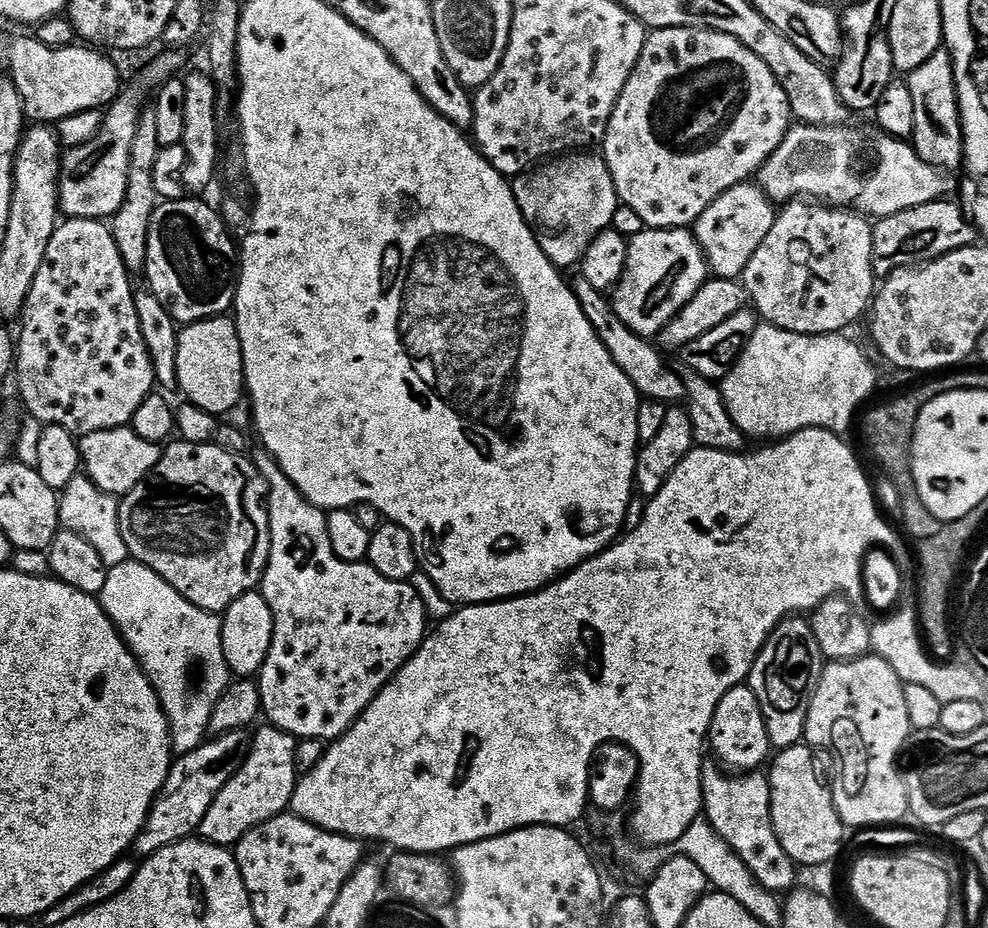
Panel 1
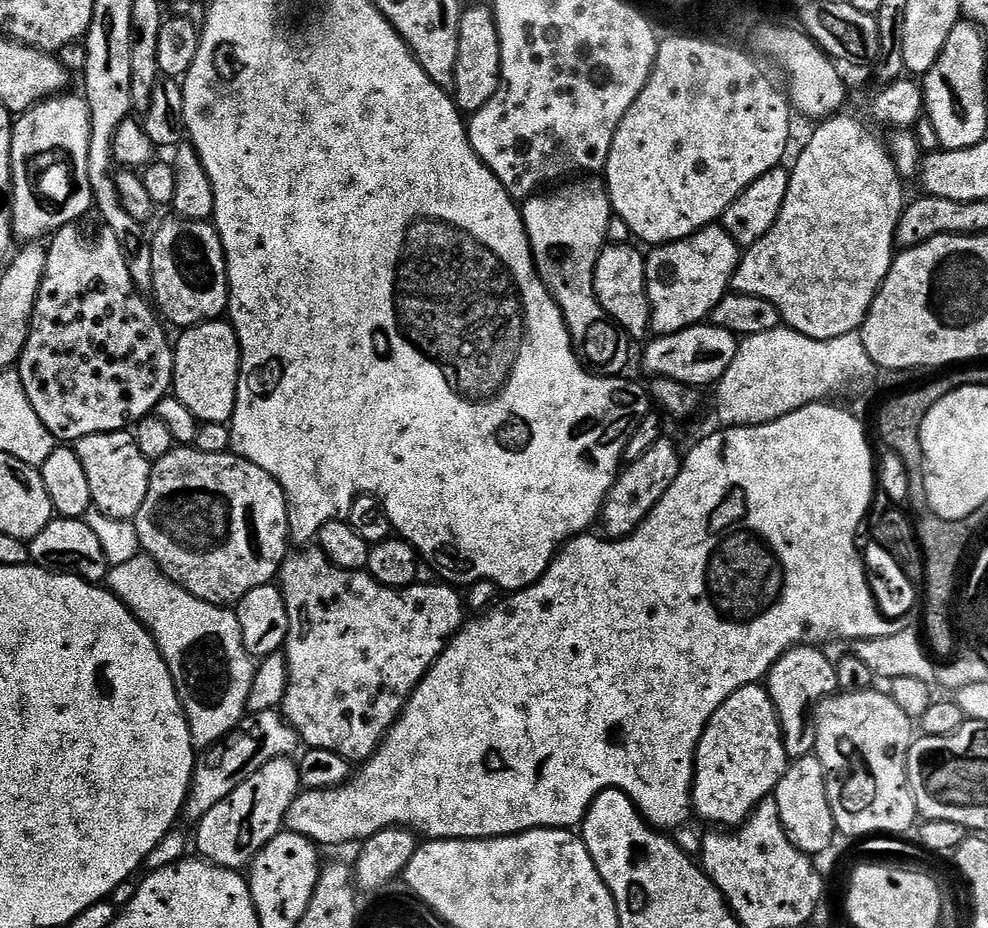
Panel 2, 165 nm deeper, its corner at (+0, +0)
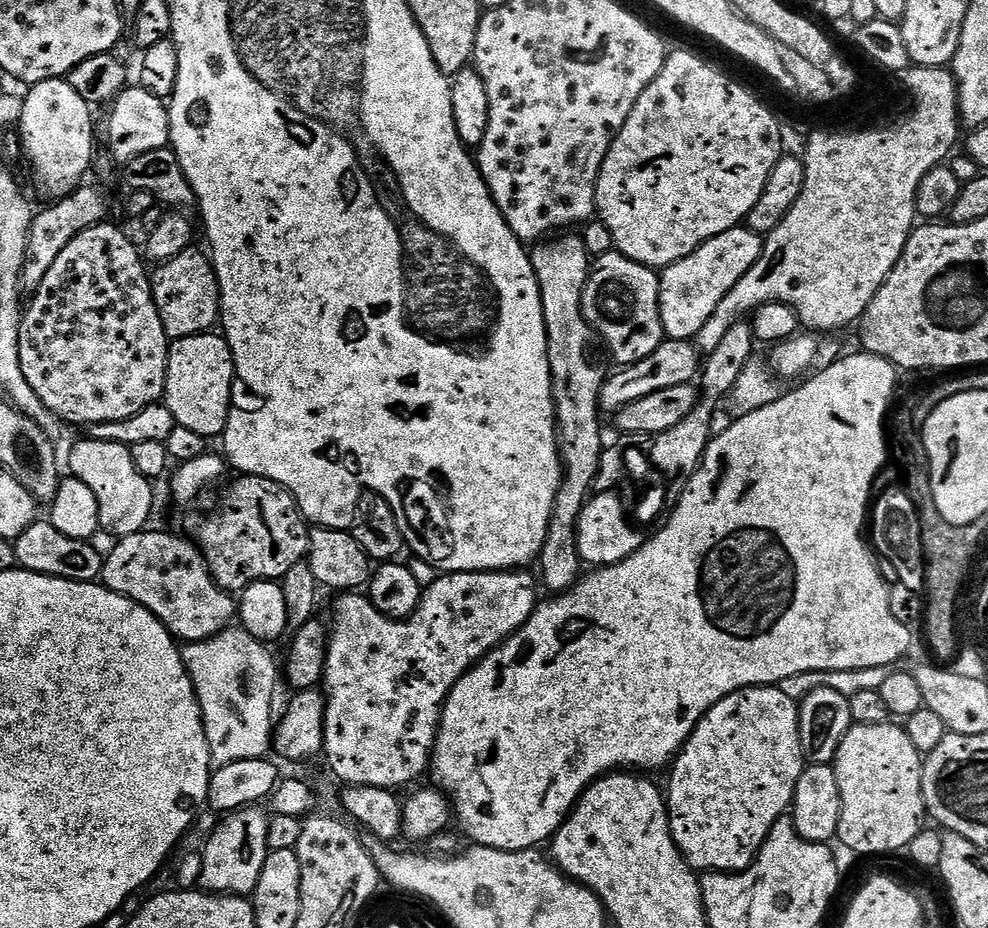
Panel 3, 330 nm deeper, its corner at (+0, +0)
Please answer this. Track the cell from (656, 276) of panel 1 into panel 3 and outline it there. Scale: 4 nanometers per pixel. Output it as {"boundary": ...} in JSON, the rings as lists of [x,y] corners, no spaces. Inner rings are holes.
{"boundary":[[[747,226],[731,228],[726,234],[710,238],[694,254],[674,262],[659,273],[660,278],[660,313],[664,335],[669,340],[692,340],[706,326],[710,314],[718,310],[718,304],[758,262],[764,249],[765,237],[752,232]]]}

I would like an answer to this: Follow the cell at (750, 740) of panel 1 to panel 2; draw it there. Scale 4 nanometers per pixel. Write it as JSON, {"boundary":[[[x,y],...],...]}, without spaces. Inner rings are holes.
{"boundary":[[[747,684],[746,686],[742,686],[742,690],[730,694],[730,698],[726,698],[726,702],[722,702],[722,706],[718,706],[718,710],[710,718],[710,722],[702,734],[700,745],[696,747],[696,773],[692,779],[693,813],[695,813],[697,817],[700,815],[706,823],[712,824],[708,826],[719,826],[724,830],[735,830],[739,828],[763,800],[769,799],[769,797],[775,793],[778,782],[786,774],[789,763],[790,761],[786,754],[786,746],[784,745],[784,731],[780,728],[780,719],[778,718],[776,707],[770,698],[767,687],[761,686],[760,684]]]}

